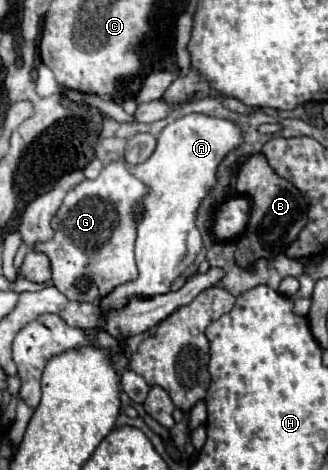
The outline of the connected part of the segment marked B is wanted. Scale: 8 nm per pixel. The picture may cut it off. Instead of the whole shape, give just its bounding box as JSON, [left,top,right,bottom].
[234,154,308,270]

